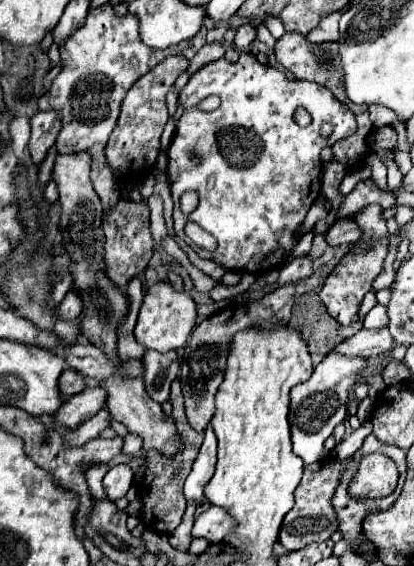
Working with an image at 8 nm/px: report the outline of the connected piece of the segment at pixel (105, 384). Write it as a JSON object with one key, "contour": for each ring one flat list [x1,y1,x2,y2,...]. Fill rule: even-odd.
{"contour":[[106,378,100,382,102,388,106,388,108,392,108,400,106,400,106,408,112,414,112,420,122,422,128,432,138,434,142,438,142,446,144,450,158,450,164,456,176,456,178,452,182,452,182,436,178,436,176,432,176,424,172,416,166,416,162,412,162,406,156,400,150,400,150,396,146,396,146,388,142,380,134,380,134,378]]}

